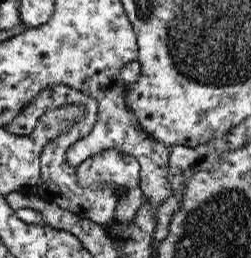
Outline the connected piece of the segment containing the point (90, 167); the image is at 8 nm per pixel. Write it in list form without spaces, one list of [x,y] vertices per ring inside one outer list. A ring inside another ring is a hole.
[[[116,148],[94,153],[77,165],[77,169],[77,184],[84,189],[105,183],[117,185],[122,190],[136,187],[142,174],[139,161]]]

